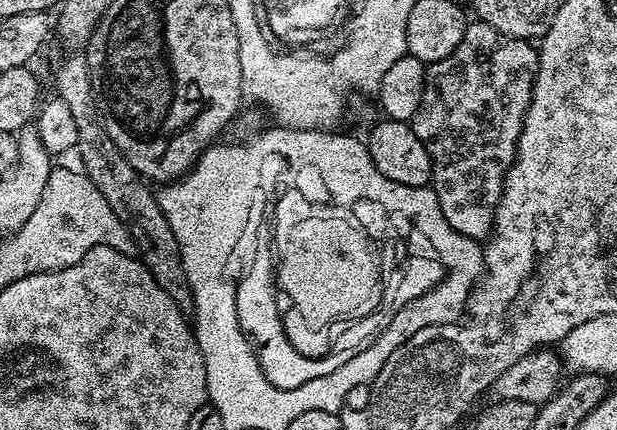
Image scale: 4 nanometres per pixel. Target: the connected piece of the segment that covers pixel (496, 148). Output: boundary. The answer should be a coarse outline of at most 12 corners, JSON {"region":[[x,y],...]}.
{"region":[[468,22],[409,122],[441,212],[492,234],[538,72]]}

